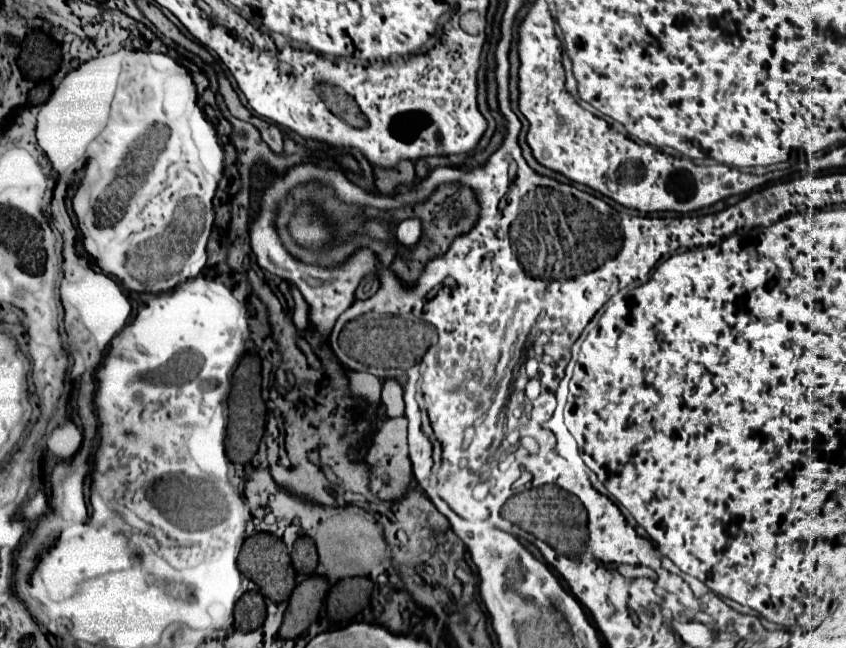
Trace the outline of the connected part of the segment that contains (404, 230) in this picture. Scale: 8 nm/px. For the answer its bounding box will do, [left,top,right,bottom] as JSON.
[396,218,422,247]

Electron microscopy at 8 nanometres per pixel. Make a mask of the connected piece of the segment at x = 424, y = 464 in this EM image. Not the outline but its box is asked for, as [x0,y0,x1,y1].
[409,430,433,482]

